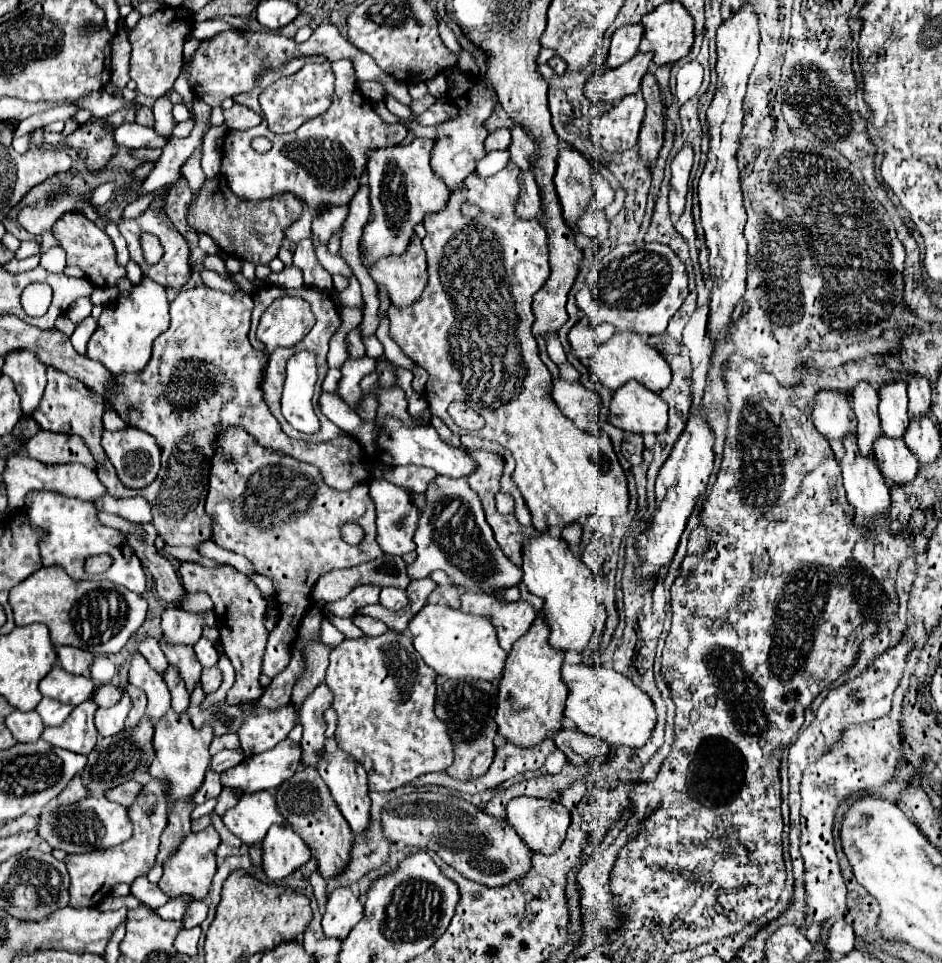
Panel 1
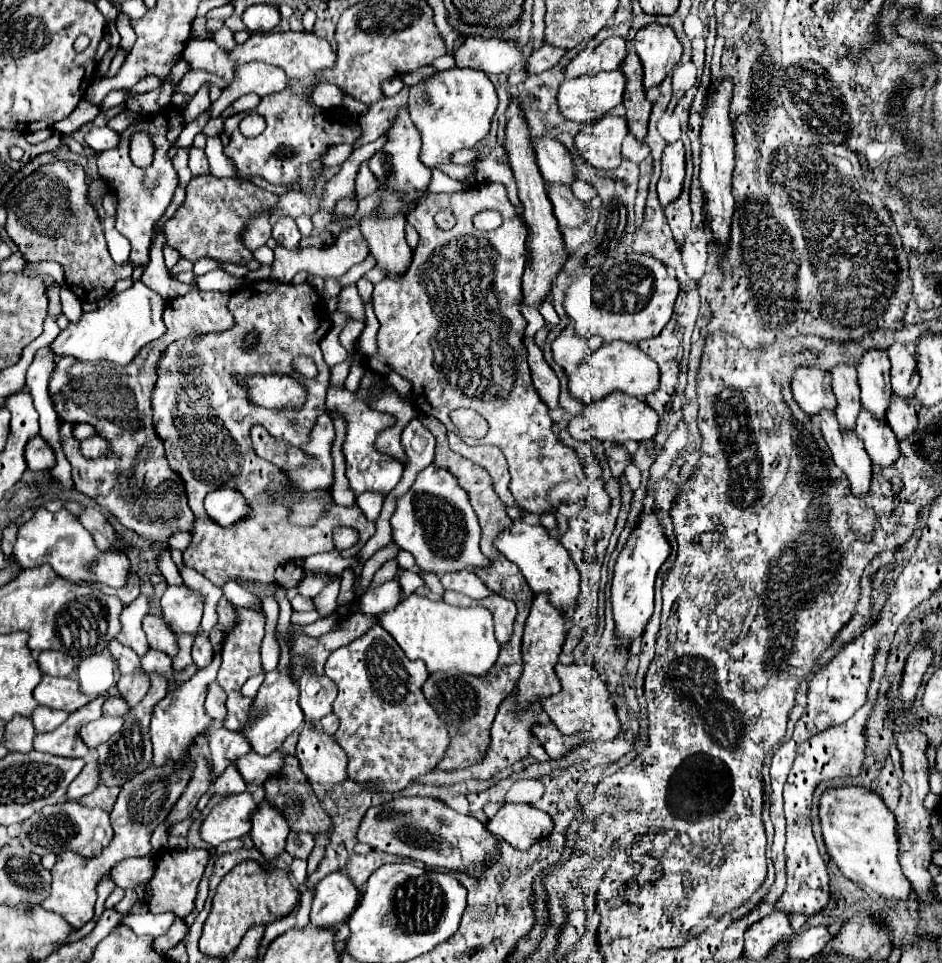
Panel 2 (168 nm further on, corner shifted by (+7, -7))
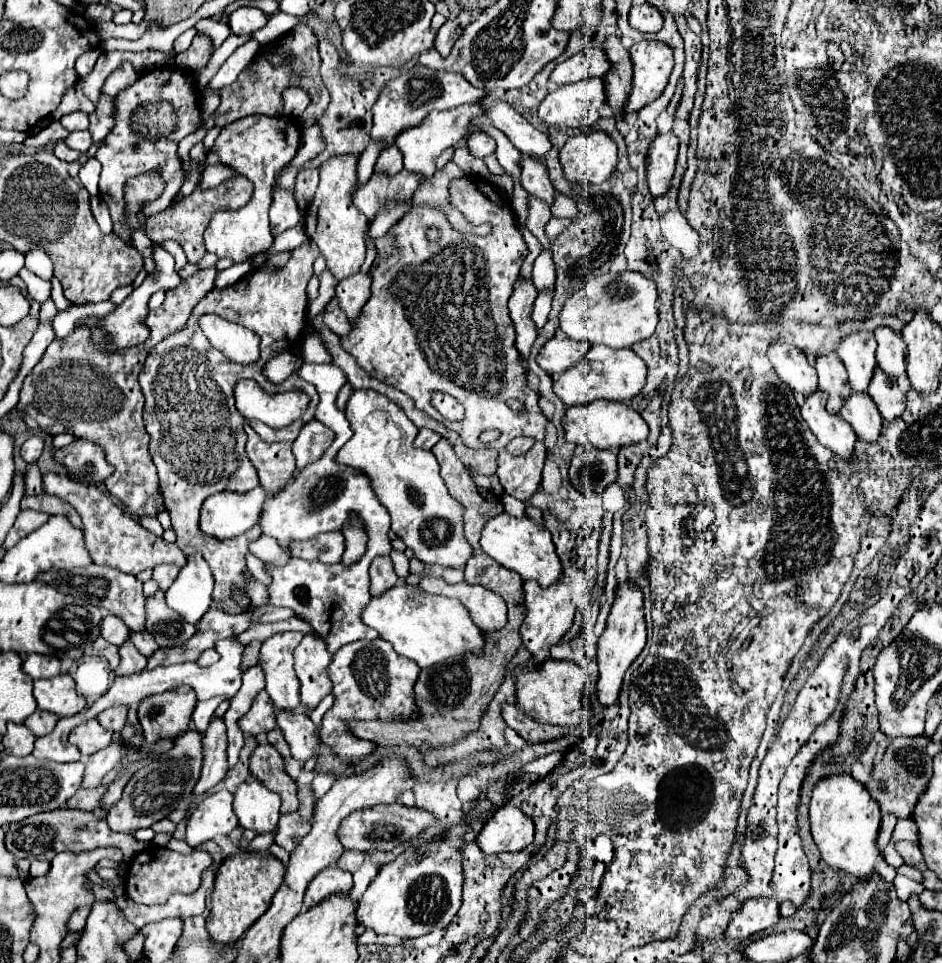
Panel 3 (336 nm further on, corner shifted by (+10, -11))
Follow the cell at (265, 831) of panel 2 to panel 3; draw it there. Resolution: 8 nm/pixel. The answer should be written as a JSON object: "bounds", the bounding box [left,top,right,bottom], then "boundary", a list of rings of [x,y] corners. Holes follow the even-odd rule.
{"bounds":[233,777,281,833],"boundary":[[[251,777],[251,781],[243,781],[235,791],[233,809],[243,829],[255,829],[257,833],[275,831],[281,817],[279,805],[281,797],[261,785],[257,777]]]}

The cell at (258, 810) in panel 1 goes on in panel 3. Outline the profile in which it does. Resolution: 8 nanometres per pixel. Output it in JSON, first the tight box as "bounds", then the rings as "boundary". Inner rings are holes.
{"bounds":[187,791,239,847],"boundary":[[[217,791],[205,797],[187,821],[187,845],[197,847],[215,835],[229,835],[239,825],[233,811],[233,793]]]}

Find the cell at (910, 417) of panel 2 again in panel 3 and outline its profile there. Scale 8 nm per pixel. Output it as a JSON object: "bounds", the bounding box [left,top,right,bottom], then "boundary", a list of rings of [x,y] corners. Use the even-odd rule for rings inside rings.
{"bounds":[867,367,905,421],"boundary":[[[881,367],[873,369],[873,377],[869,381],[867,393],[873,397],[885,421],[893,421],[893,417],[899,417],[905,411],[905,393],[899,389],[895,377],[885,375]]]}

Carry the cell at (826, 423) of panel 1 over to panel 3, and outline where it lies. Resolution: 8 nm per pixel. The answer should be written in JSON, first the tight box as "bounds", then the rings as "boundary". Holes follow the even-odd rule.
{"bounds":[767,343,817,401],"boundary":[[[773,343],[767,357],[777,375],[793,389],[799,401],[817,389],[817,373],[813,373],[813,365],[801,349],[787,343]]]}

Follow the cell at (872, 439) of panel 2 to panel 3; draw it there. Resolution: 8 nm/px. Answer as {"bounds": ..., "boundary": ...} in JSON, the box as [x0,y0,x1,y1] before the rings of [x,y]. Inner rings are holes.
{"bounds":[839,393,883,441],"boundary":[[[851,393],[845,399],[839,415],[853,427],[857,437],[865,441],[877,441],[883,417],[877,411],[869,393]]]}

